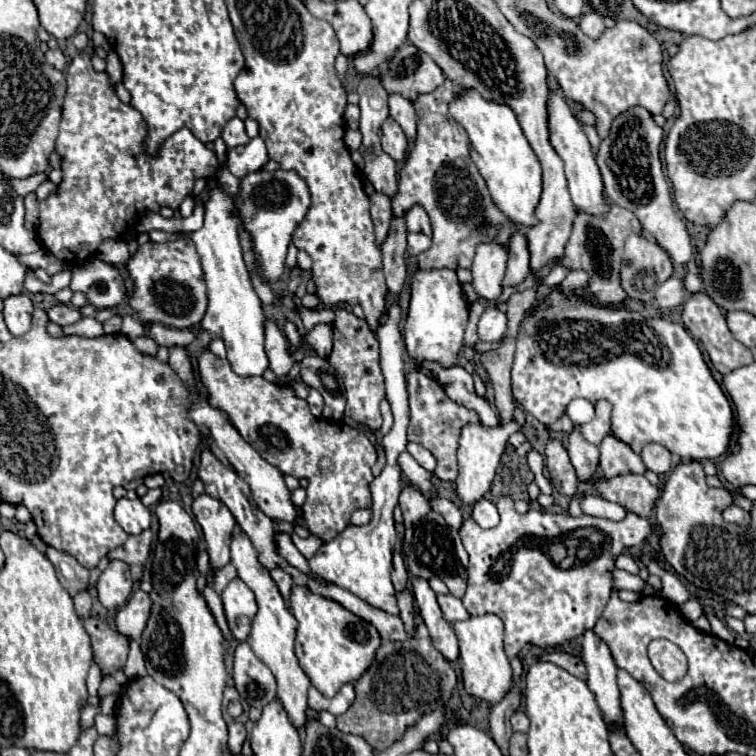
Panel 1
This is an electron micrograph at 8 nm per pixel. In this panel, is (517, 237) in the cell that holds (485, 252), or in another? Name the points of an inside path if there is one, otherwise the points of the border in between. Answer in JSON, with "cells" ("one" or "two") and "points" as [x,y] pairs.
{"cells":"two","points":[[503,288],[502,281],[504,275],[506,274],[508,260],[507,246]]}

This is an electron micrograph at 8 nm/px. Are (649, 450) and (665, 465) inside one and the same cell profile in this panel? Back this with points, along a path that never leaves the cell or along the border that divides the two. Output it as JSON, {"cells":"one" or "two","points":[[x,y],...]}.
{"cells":"one","points":[[652,463]]}

